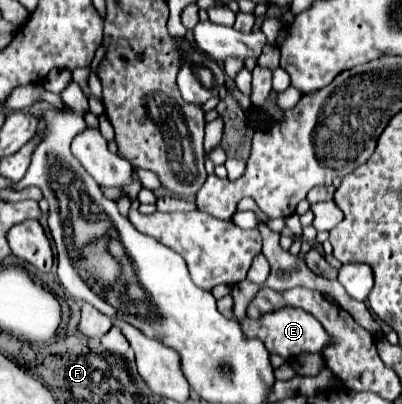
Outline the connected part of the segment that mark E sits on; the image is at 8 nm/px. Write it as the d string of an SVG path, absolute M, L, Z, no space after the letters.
M280 307L276 311L270 311L266 315L258 317L258 319L252 319L246 315L238 323L240 323L244 337L260 339L264 343L264 347L268 349L268 353L282 355L284 359L292 359L302 353L322 353L328 345L334 343L330 333L322 327L322 323L314 315L310 315L298 307Z

